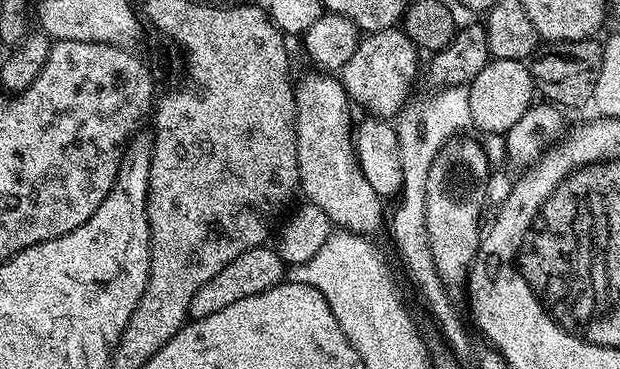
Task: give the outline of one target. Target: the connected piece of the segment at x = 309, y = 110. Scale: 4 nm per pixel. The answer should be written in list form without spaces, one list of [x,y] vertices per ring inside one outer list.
[[[316,74],[320,76],[308,76],[304,81],[299,81],[298,87],[295,89],[296,94],[296,137],[298,138],[298,164],[300,166],[300,188],[302,192],[305,192],[307,199],[311,203],[316,204],[323,210],[331,223],[335,225],[337,229],[347,230],[353,234],[372,234],[368,232],[376,232],[380,228],[380,223],[385,223],[386,212],[384,216],[384,208],[382,205],[382,197],[380,197],[374,190],[374,187],[370,186],[370,182],[363,176],[362,170],[359,168],[356,161],[356,152],[353,148],[353,133],[354,133],[354,119],[352,120],[352,112],[348,109],[350,105],[350,97],[344,85],[340,83],[339,79],[332,74]]]

